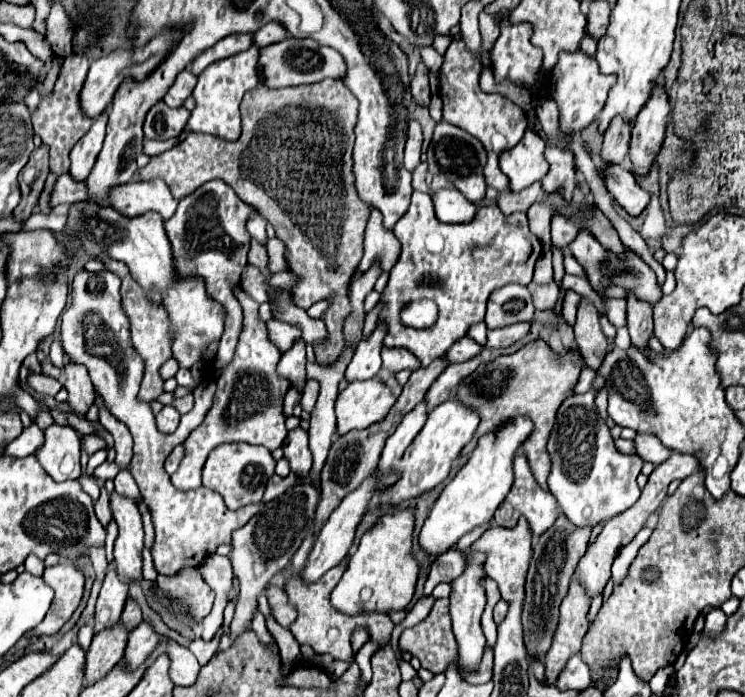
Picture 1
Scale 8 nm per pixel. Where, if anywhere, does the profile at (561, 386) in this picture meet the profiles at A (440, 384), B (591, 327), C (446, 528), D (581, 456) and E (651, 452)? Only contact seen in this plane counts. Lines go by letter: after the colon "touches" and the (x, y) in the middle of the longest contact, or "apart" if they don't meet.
A: touches (462, 378)
B: touches (582, 356)
C: touches (499, 429)
D: touches (547, 441)
E: apart

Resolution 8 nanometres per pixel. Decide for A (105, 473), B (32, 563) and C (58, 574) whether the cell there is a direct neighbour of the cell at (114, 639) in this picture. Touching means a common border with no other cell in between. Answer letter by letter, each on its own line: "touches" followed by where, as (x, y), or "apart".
A: apart
B: apart
C: apart

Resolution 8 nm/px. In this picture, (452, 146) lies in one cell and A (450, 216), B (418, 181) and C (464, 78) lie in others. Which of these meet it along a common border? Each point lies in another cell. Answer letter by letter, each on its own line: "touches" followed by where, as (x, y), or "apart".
A: touches (463, 195)
B: touches (427, 173)
C: touches (481, 144)

